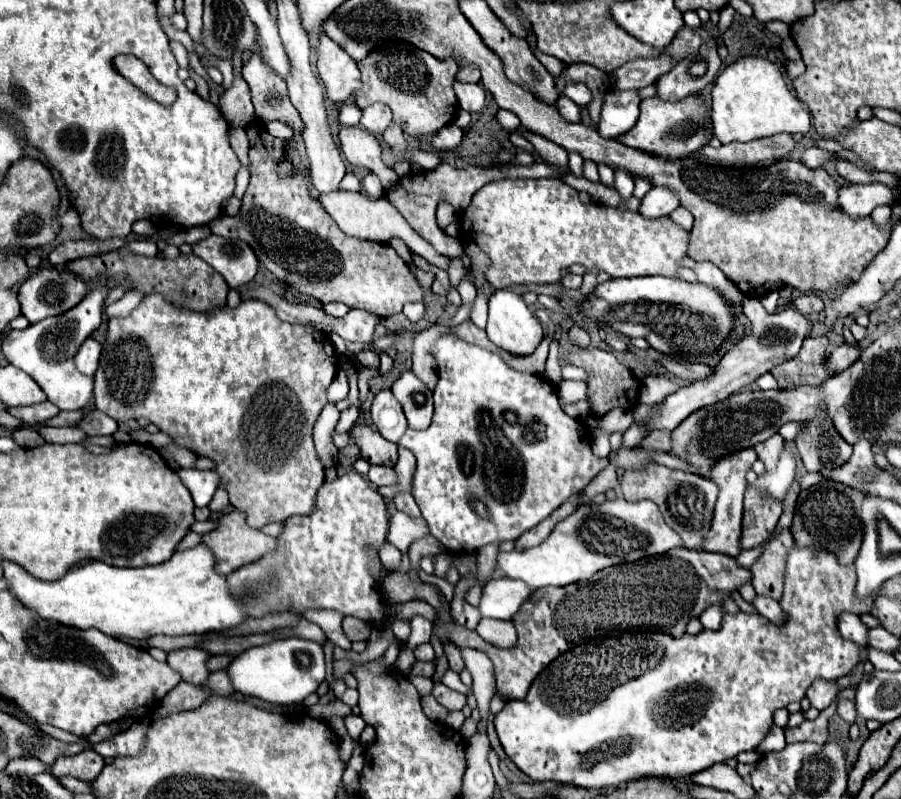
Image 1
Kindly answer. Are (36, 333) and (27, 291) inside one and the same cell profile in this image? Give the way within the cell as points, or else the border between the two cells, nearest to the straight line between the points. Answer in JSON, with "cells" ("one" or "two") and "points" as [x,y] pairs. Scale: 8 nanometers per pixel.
{"cells":"two","points":[[30,324],[37,324],[46,318],[68,312],[68,310],[80,304],[87,297],[91,292],[92,286]]}

